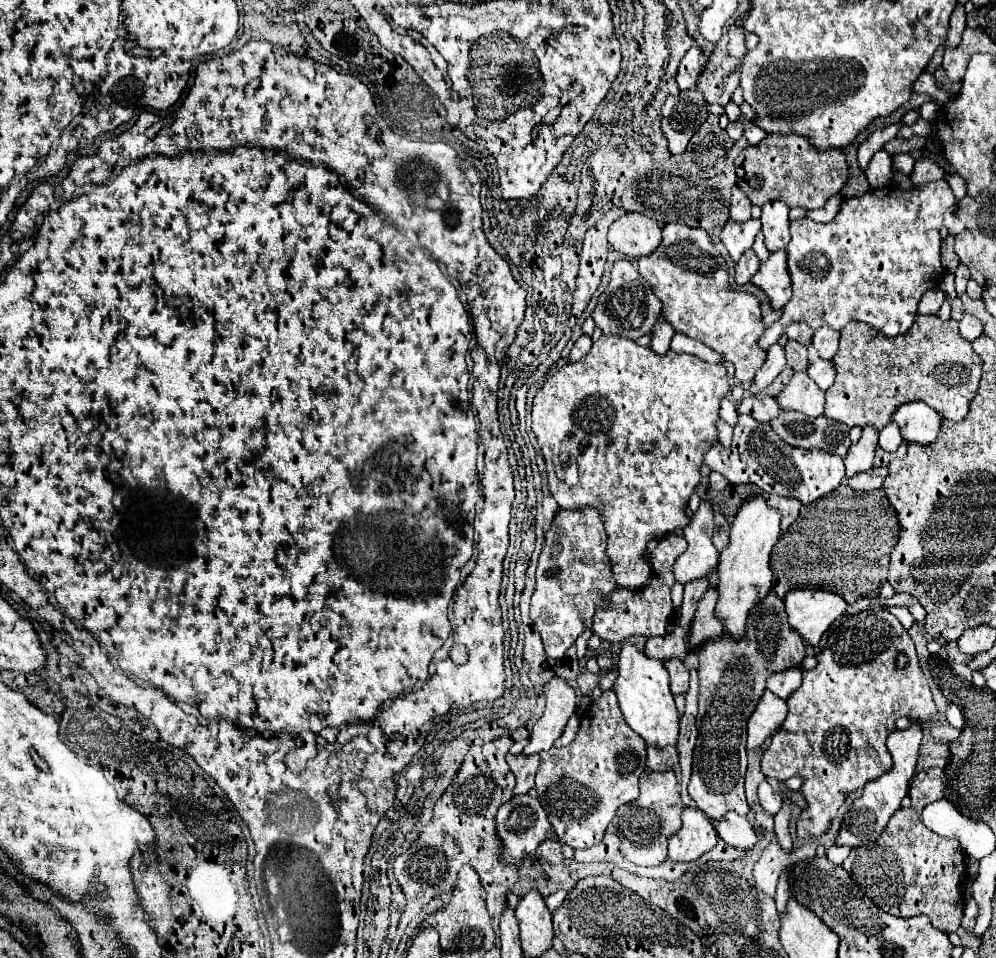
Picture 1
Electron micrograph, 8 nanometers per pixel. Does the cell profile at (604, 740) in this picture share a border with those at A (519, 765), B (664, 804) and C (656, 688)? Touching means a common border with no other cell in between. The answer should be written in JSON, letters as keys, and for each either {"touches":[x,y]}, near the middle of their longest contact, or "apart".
{"A":{"touches":[537,770]},"B":{"touches":[631,800]},"C":{"touches":[624,718]}}

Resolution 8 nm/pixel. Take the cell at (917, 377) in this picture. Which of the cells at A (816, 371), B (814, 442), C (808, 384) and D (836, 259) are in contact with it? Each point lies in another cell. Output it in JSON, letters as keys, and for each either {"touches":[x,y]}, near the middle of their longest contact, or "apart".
{"A":{"touches":[834,377]},"B":{"touches":[836,421]},"C":{"touches":[824,402]},"D":{"touches":[879,330]}}

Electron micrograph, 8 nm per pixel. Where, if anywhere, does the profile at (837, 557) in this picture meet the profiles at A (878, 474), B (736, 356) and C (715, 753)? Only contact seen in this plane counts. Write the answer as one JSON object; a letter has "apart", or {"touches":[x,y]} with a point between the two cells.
{"A":{"touches":[860,491]},"B":"apart","C":{"touches":[776,594]}}

